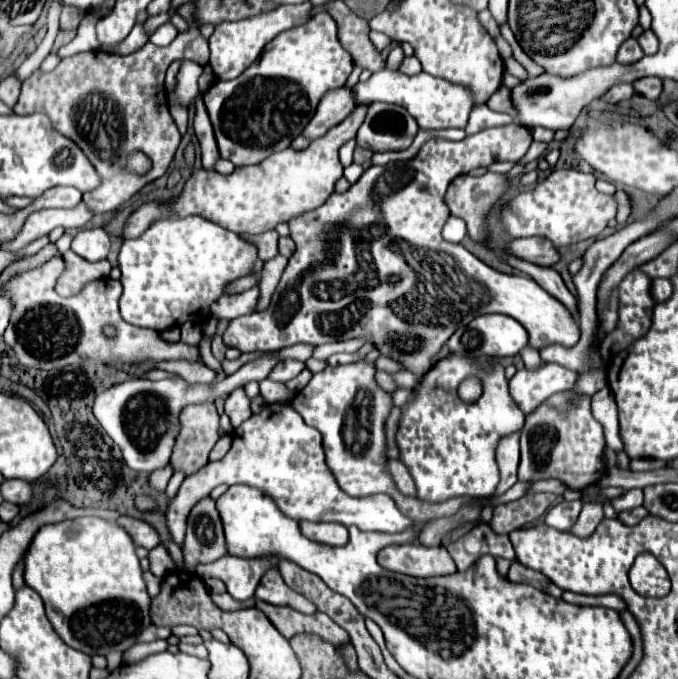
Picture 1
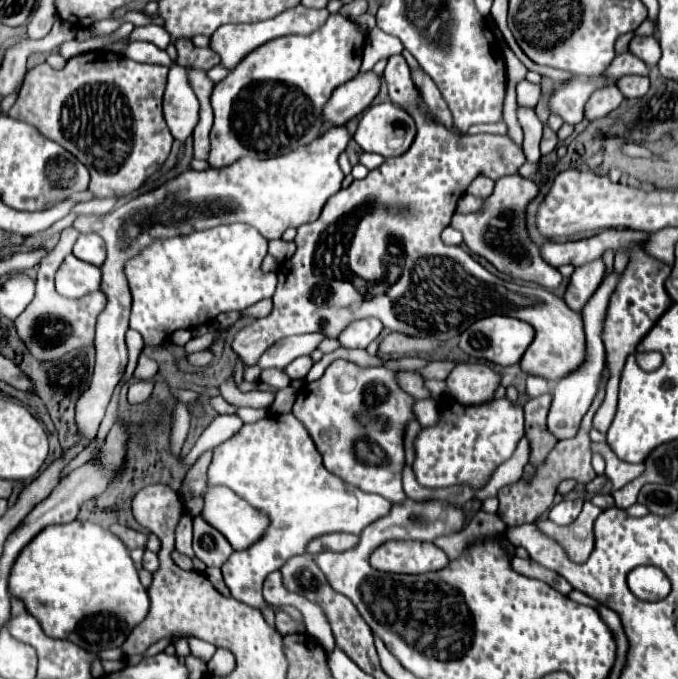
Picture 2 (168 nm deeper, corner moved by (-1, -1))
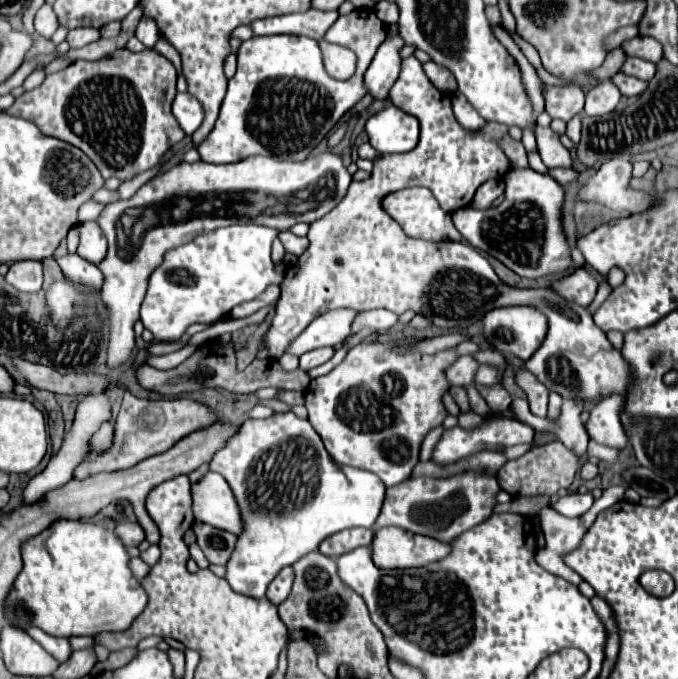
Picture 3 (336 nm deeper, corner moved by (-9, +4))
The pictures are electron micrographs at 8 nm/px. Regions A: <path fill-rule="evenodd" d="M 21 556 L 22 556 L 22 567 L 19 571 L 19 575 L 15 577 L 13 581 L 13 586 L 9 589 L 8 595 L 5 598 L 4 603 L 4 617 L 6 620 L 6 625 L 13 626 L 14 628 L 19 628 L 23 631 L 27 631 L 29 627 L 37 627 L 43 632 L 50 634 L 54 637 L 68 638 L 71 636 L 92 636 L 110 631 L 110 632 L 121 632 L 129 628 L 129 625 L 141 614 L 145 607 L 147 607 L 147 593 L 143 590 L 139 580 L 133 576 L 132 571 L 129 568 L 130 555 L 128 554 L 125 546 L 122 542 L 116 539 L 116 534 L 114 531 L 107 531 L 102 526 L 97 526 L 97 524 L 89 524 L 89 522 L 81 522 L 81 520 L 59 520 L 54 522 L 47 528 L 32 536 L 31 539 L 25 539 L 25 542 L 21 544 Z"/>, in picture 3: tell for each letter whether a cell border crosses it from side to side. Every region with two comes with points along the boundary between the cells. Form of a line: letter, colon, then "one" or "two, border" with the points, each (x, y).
A: one

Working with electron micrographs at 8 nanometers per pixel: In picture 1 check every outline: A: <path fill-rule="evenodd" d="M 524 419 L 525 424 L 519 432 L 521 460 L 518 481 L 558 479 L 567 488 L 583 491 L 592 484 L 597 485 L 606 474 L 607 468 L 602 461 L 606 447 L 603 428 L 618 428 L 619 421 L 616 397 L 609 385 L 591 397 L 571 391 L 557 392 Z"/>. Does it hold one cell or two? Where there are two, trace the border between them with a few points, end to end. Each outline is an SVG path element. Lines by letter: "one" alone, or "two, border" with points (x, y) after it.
A: two, border (591, 397), (591, 414), (602, 428)

